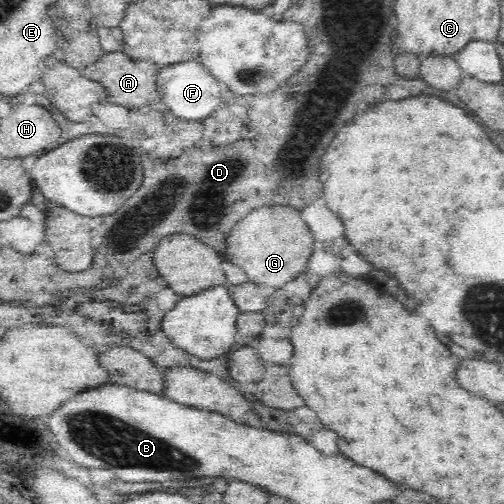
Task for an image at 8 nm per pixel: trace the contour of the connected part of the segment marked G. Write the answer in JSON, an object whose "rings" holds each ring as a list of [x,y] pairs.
{"rings":[[[262,206],[252,210],[246,218],[242,218],[230,232],[228,236],[228,250],[226,250],[226,260],[237,264],[243,268],[250,281],[262,284],[270,291],[282,289],[289,280],[294,280],[300,273],[305,272],[315,245],[315,238],[302,220],[300,212],[290,206]]]}

